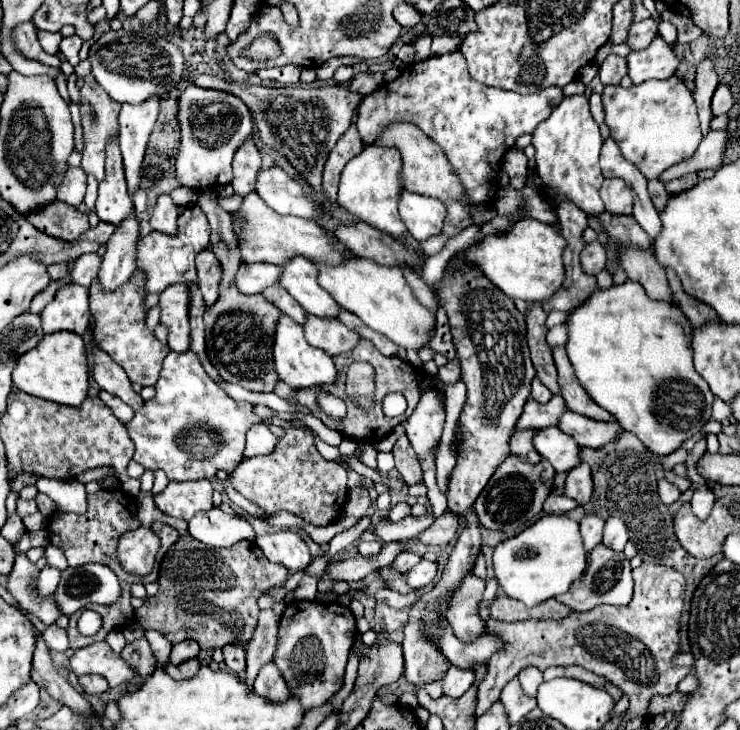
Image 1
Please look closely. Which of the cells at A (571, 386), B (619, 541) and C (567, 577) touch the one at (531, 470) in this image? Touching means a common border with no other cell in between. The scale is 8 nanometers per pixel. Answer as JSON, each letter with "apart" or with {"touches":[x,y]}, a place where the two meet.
{"A":"apart","B":"apart","C":{"touches":[533,521]}}

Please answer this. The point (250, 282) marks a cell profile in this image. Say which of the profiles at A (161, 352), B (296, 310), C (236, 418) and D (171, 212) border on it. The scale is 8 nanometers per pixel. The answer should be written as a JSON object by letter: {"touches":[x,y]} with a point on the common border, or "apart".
{"A":"apart","B":{"touches":[269,287]},"C":"apart","D":"apart"}

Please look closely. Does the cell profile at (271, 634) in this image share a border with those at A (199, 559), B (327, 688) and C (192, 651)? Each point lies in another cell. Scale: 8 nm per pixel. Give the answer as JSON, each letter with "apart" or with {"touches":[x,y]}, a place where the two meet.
{"A":{"touches":[254,629]},"B":{"touches":[277,637]},"C":"apart"}

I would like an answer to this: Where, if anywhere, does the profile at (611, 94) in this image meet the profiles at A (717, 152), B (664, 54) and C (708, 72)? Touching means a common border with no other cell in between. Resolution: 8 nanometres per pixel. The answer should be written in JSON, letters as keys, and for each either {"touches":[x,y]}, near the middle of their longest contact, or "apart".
{"A":{"touches":[684,159]},"B":{"touches":[654,78]},"C":{"touches":[697,113]}}

